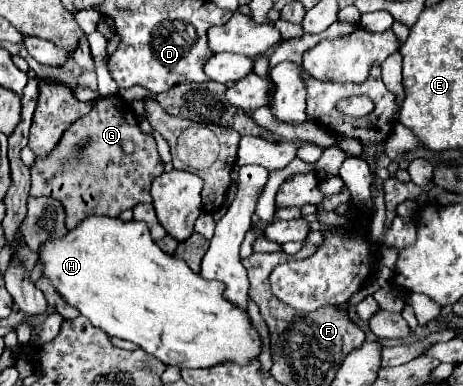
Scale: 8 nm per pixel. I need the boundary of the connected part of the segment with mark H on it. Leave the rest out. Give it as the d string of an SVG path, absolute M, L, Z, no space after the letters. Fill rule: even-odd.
M92 215L60 241L48 241L40 249L44 275L50 277L54 289L66 303L76 307L90 323L110 337L136 343L140 349L176 367L214 367L228 361L248 365L262 353L262 337L244 309L232 305L224 297L220 281L206 281L194 273L182 259L166 255L150 237L150 231L140 221L120 221L112 217Z

